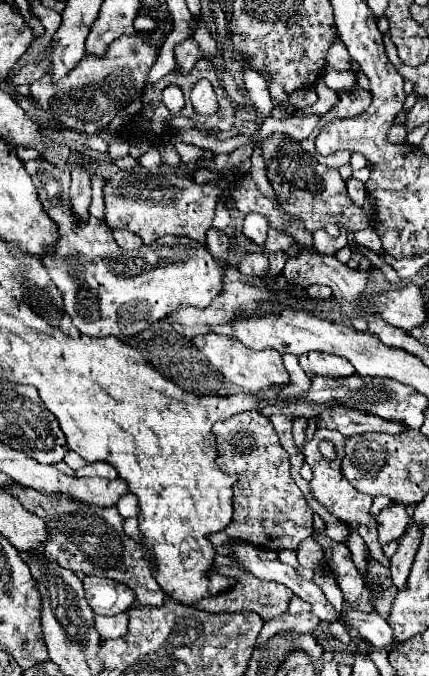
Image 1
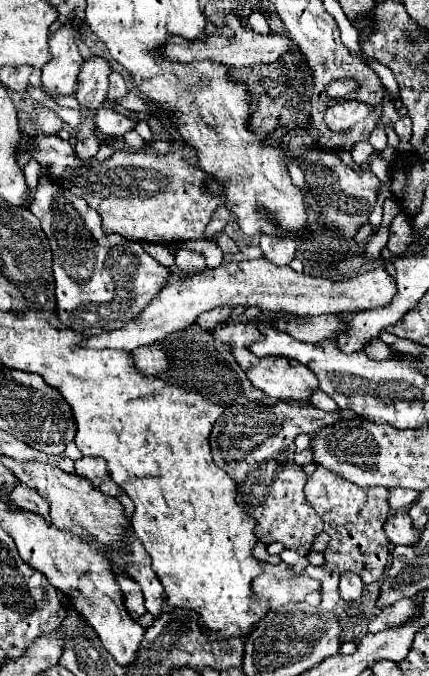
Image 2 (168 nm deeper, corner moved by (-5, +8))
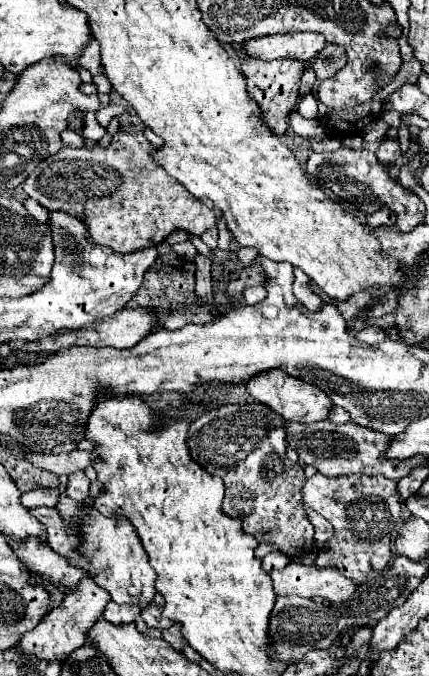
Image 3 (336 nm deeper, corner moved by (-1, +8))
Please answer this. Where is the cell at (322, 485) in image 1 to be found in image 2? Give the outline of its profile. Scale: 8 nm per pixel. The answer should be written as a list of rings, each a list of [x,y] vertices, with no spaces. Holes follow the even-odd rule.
[[[316,464],[316,472],[308,478],[304,492],[306,492],[306,500],[314,506],[318,516],[324,520],[324,532],[330,536],[330,544],[324,552],[326,566],[324,568],[308,566],[306,574],[320,582],[320,586],[324,588],[322,602],[326,600],[330,606],[330,598],[336,598],[338,576],[342,572],[346,570],[358,572],[364,584],[372,584],[384,574],[390,556],[390,542],[382,532],[382,524],[390,514],[390,506],[386,502],[388,488],[384,486],[360,488],[336,476],[328,468]]]

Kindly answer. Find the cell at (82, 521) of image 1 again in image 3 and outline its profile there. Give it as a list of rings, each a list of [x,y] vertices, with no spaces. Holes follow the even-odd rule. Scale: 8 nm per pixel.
[[[158,594],[154,596],[154,600],[150,602],[150,608],[146,608],[146,612],[142,612],[142,620],[154,630],[166,630],[172,626],[170,620],[162,618],[162,596],[158,596]],[[166,622],[168,622],[168,626],[166,626]]]

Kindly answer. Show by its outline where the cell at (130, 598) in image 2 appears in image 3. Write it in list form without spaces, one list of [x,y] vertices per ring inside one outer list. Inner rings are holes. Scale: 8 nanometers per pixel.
[[[110,602],[106,606],[106,612],[104,612],[104,620],[108,620],[110,624],[116,624],[116,626],[132,624],[138,616],[140,616],[138,608],[134,608],[134,606],[118,606],[114,602]]]

